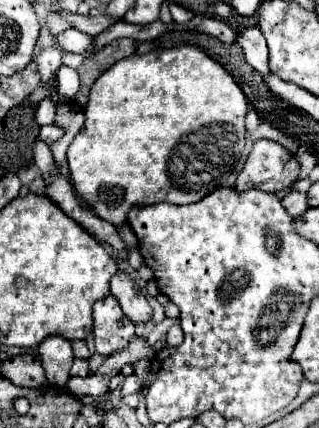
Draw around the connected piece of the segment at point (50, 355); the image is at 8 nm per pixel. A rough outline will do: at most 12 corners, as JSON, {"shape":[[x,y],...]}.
{"shape":[[62,337],[40,343],[38,355],[52,387],[66,387],[74,361]]}

